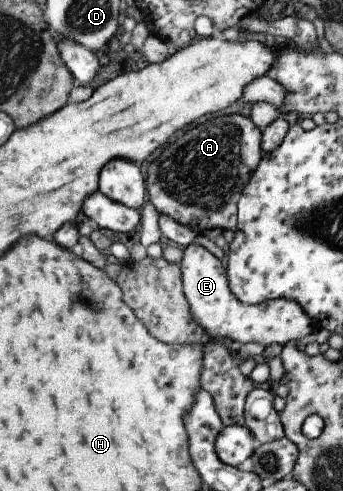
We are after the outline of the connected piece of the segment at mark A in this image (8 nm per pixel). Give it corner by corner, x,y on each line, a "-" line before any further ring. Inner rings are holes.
220,115
196,125
188,129
172,145
168,145
144,171
145,186
150,195
148,199
160,214
169,215
173,220
199,234
206,229
234,230
237,226
239,195
262,159
264,151
261,145
261,129
249,115

